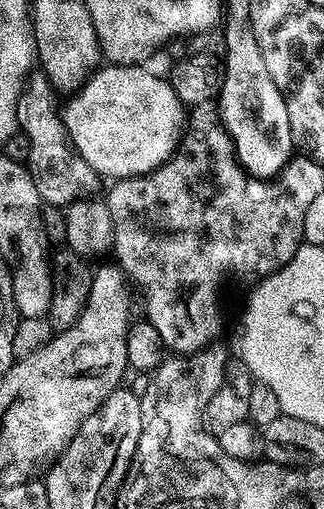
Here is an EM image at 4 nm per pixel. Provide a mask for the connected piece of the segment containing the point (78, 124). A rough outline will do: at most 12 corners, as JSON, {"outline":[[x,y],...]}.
{"outline":[[149,66],[69,96],[74,150],[107,180],[170,160],[184,104]]}

